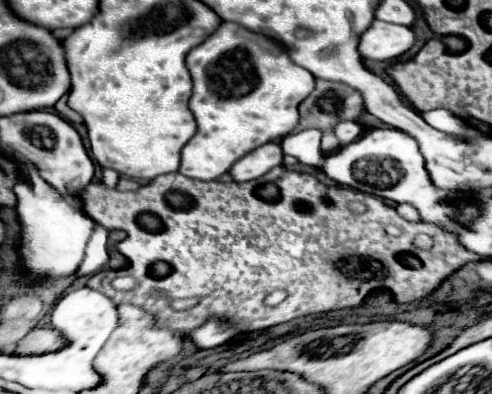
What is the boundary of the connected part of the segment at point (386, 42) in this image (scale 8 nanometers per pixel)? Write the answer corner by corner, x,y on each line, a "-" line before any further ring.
375,20
359,38
359,54
369,60
391,62
405,54
413,44
415,36
407,26

